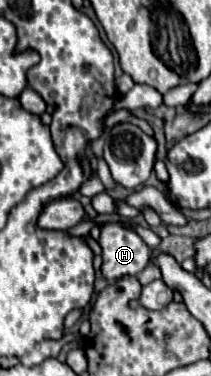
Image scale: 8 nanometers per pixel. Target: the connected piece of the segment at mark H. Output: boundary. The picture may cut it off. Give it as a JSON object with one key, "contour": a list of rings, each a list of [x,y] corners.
{"contour":[[[116,224],[102,226],[100,246],[104,258],[102,274],[108,280],[140,274],[148,266],[152,252],[136,232],[124,230]]]}

